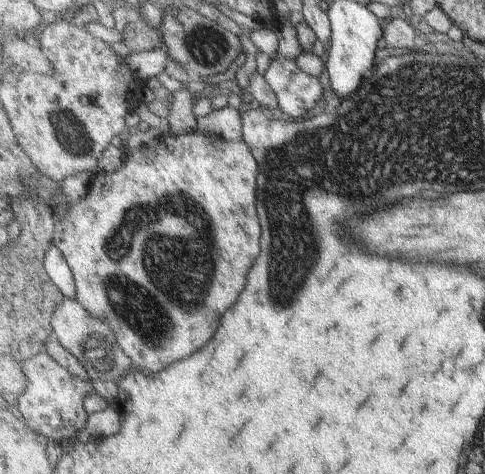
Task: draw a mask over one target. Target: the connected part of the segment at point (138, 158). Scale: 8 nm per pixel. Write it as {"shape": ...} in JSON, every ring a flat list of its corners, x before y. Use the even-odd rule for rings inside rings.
{"shape":[[203,132,174,139,160,139,154,148,145,152,136,150,128,154,122,168,113,170,112,173,101,171,92,176,89,194,76,201,70,208,69,214,59,223,55,234,55,245,64,252,75,273,78,300,91,314,108,321,113,330,116,330,122,349,133,359,139,371,159,374,167,370,171,364,189,358,195,352,201,352,217,336,227,310,231,310,237,304,239,296,245,292,249,272,253,270,257,258,261,256,263,226,258,211,260,172,261,163,245,138,240,141,220,140,219,137]]}

